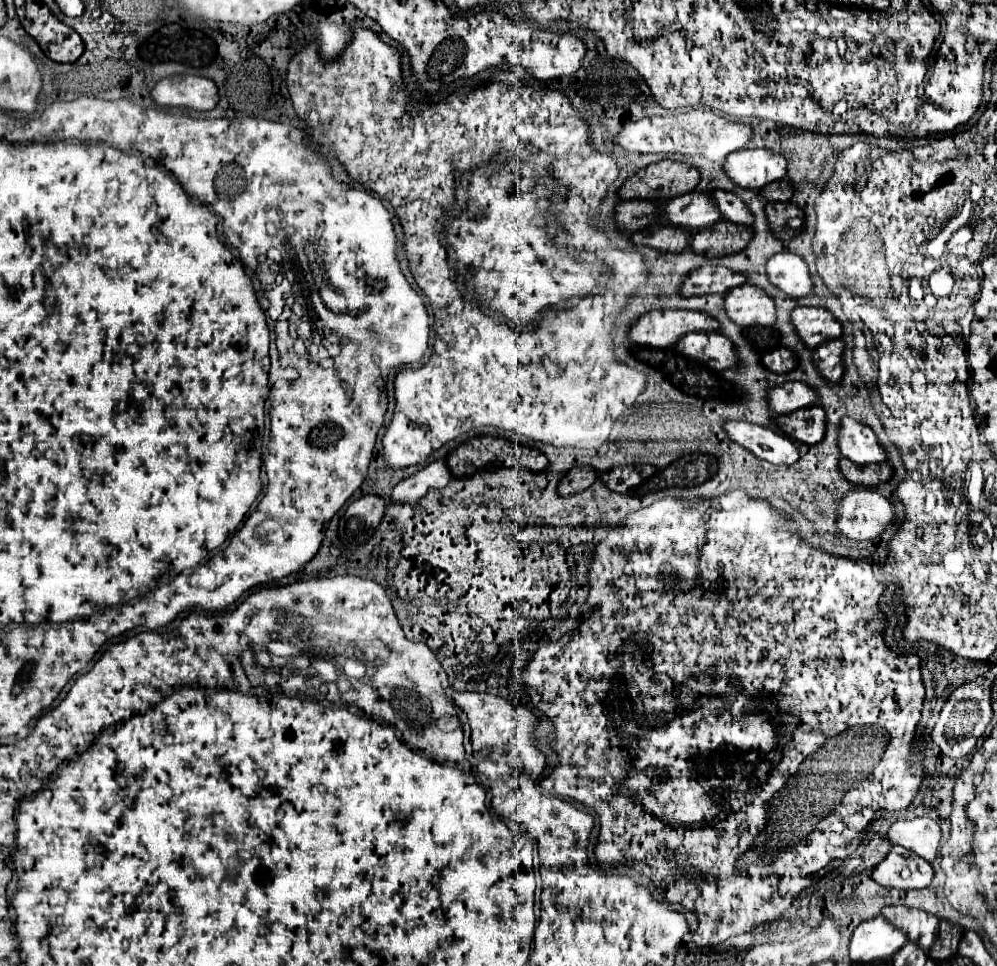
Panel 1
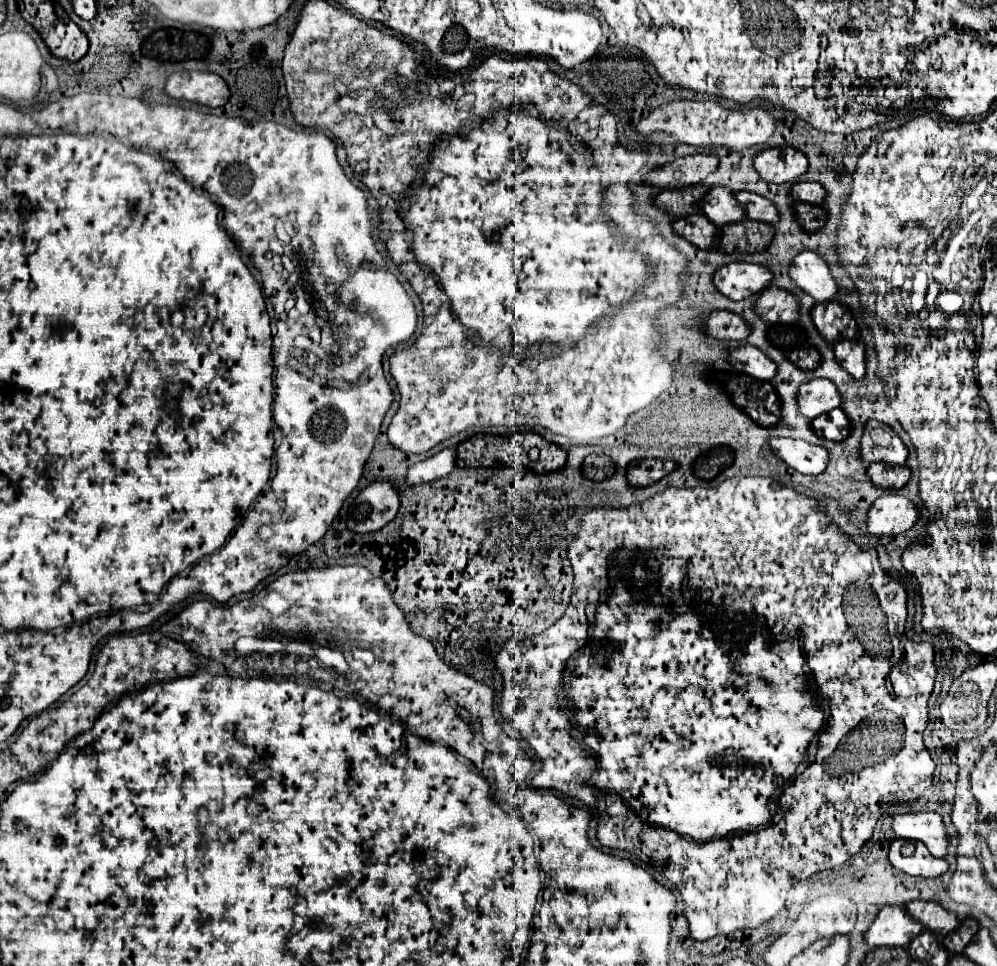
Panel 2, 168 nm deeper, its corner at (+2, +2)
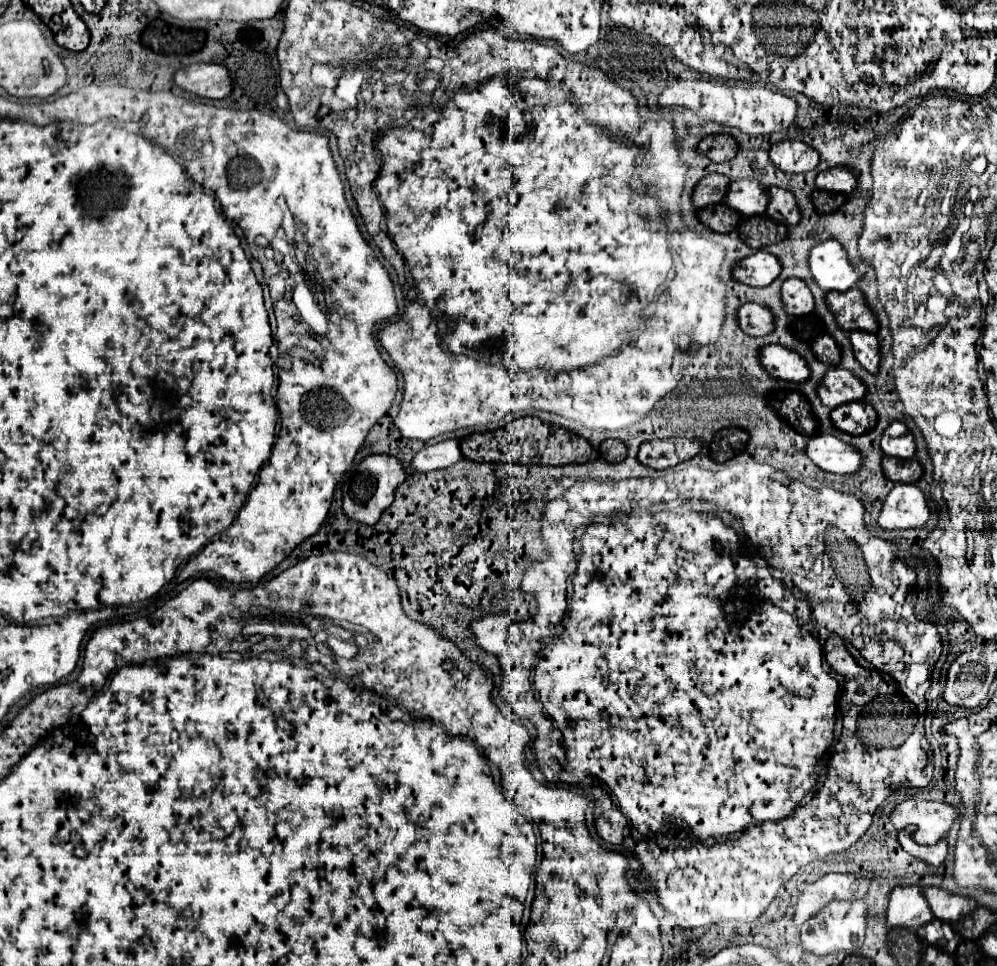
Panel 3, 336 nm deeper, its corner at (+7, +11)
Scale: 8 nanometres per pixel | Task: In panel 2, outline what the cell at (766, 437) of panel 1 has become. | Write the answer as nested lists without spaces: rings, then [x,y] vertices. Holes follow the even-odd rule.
[[[772,437],[768,443],[772,453],[798,473],[820,475],[828,465],[828,451],[820,445],[810,445],[806,441],[794,441],[786,437]]]

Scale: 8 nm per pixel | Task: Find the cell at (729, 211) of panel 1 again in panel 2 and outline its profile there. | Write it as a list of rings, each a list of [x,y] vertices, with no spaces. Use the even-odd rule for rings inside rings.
[[[738,191],[734,193],[738,203],[746,209],[746,217],[752,221],[764,221],[764,223],[776,223],[778,221],[778,211],[772,205],[772,201],[750,193],[750,191]]]

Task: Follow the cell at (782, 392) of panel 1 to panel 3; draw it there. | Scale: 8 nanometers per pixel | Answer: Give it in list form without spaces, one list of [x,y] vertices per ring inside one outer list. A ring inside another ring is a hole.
[[[831,368],[819,384],[819,396],[829,408],[837,408],[849,402],[861,402],[867,398],[865,382],[845,368]]]

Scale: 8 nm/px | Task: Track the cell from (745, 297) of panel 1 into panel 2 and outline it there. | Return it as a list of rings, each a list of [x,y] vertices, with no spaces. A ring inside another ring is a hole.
[[[774,285],[762,289],[756,295],[752,311],[764,323],[794,323],[798,319],[796,299],[788,291],[778,289]]]

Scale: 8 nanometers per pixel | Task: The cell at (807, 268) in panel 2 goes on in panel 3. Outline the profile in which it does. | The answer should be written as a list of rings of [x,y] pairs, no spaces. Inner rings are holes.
[[[825,240],[817,244],[809,256],[809,268],[823,290],[845,292],[861,280],[849,262],[845,248],[837,240]]]

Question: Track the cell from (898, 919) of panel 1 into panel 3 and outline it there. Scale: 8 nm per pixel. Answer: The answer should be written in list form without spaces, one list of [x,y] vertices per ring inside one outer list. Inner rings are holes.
[[[927,888],[925,898],[931,904],[935,918],[943,922],[957,922],[963,916],[969,916],[977,908],[977,902],[973,898],[949,894],[943,888]]]

